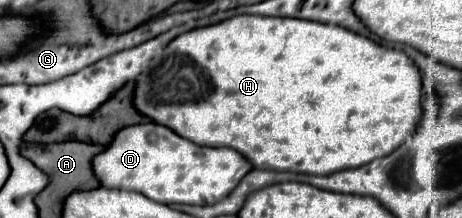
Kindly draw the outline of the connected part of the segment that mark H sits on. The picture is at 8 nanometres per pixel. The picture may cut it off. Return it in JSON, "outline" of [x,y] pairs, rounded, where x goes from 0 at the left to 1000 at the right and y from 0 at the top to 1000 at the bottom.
{"outline":[[[506,73],[481,92],[472,110],[420,128],[381,165],[368,202],[338,239],[338,257],[320,284],[320,303],[294,358],[290,413],[290,495],[320,532],[329,560],[351,569],[398,624],[403,642],[429,670],[489,670],[519,697],[550,771],[563,780],[602,780],[602,789],[658,789],[658,798],[723,798],[749,771],[775,771],[797,752],[810,725],[827,725],[844,706],[853,679],[887,624],[913,532],[913,349],[905,349],[905,312],[887,294],[887,266],[866,229],[840,229],[805,183],[775,165],[766,147],[749,147],[749,128],[723,128],[719,110],[680,110],[667,92],[636,83],[580,83],[580,73]]]}

